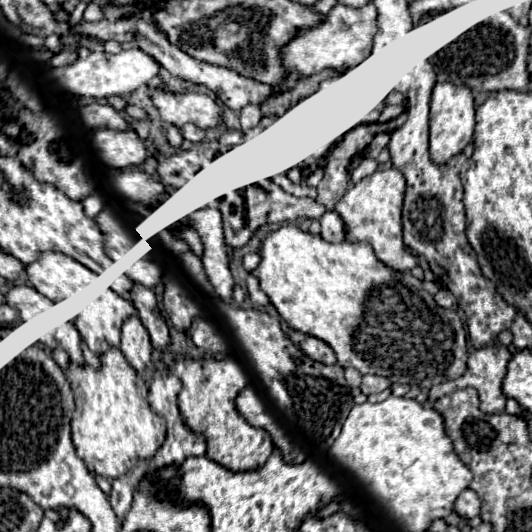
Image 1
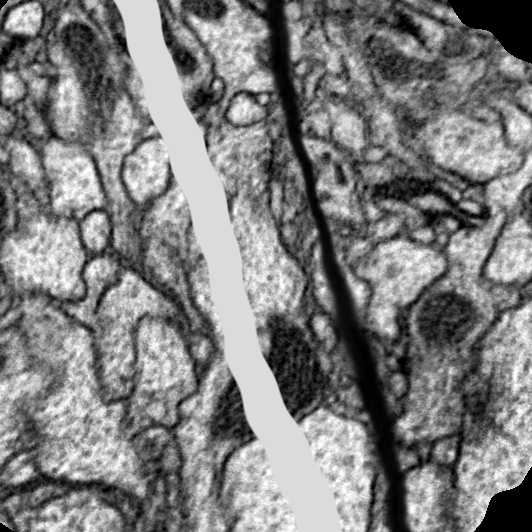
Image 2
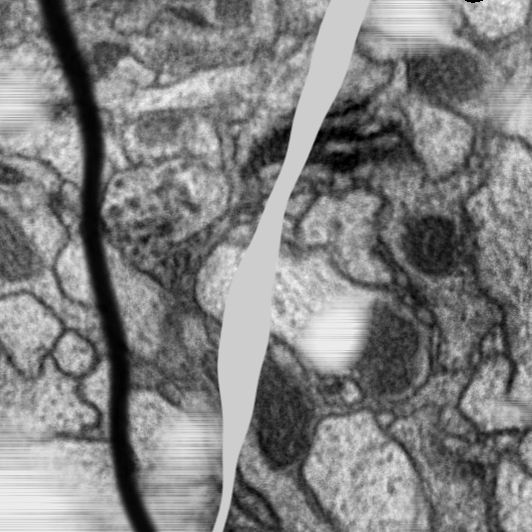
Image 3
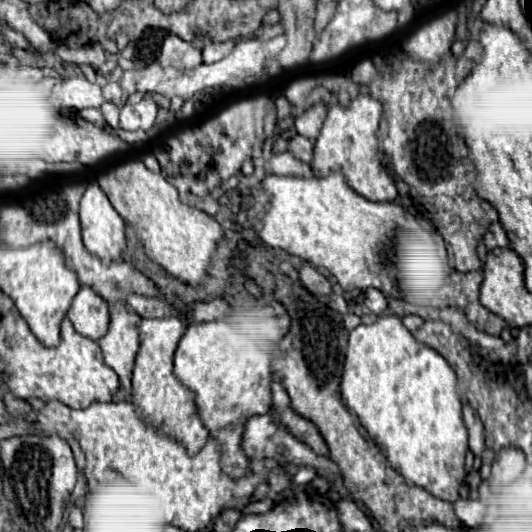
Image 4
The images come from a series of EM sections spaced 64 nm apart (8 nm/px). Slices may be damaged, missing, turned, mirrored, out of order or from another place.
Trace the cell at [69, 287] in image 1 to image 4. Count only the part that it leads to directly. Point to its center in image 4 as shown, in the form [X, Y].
[36, 279]

